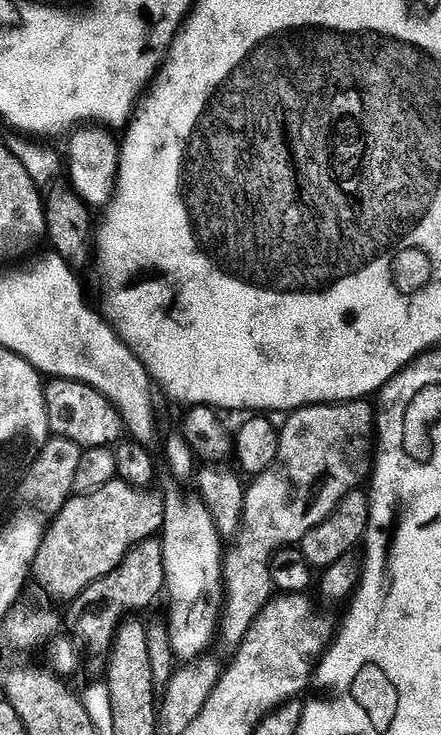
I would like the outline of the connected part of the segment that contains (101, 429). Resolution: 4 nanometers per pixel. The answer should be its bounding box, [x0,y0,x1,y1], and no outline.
[44,379,122,450]

